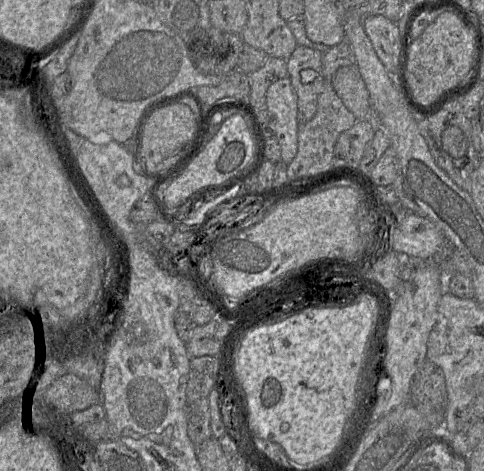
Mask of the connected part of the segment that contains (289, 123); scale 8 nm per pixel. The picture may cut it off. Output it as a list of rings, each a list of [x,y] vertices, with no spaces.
[[[288,77],[273,82],[266,91],[266,107],[275,120],[281,161],[291,163],[298,149],[297,97]]]

